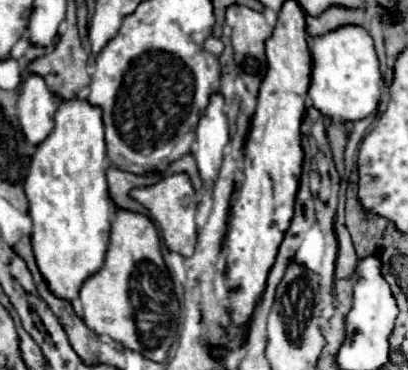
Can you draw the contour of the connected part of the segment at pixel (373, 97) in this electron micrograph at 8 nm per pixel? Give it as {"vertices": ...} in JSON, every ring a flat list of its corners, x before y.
{"vertices":[[346,25,322,37,310,37,308,47,312,53,312,75,308,89,312,105,334,123,360,121,372,115,378,107,382,75,370,33,364,27]]}

